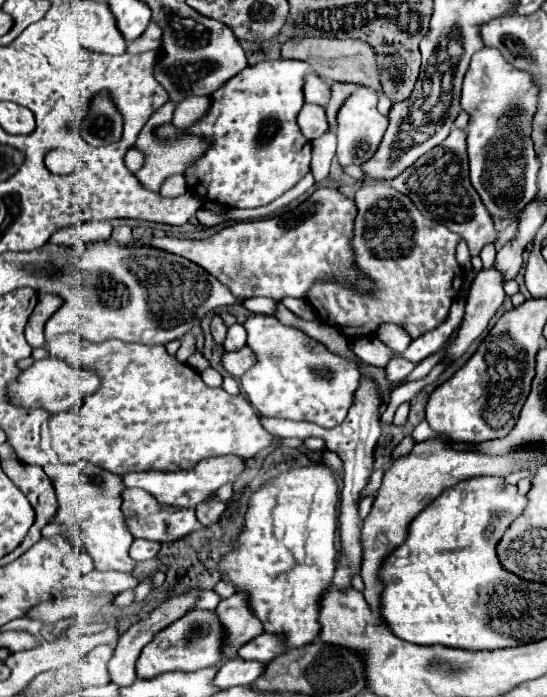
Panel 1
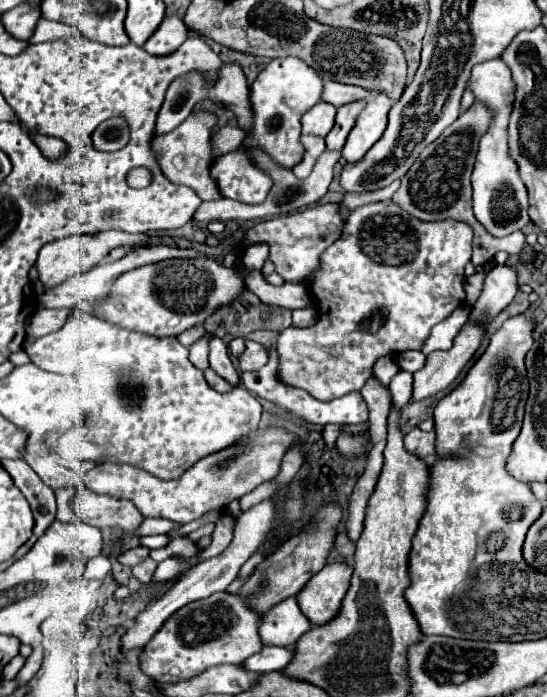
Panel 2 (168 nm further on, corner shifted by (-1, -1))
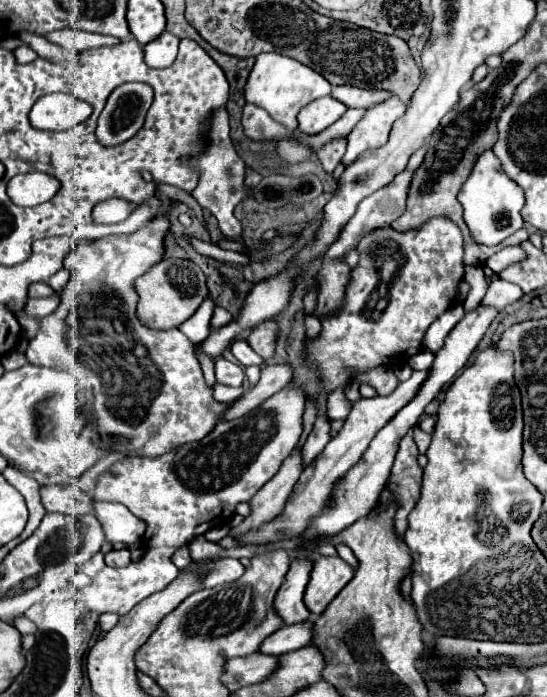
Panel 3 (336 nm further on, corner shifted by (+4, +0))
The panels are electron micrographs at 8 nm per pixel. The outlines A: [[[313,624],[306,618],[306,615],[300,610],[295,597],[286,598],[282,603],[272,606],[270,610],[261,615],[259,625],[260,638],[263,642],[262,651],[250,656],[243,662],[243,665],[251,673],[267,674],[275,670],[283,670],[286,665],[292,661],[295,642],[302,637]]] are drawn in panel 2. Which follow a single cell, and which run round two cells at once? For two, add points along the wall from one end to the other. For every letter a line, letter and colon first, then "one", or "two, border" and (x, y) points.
A: two, border (263, 645), (286, 645), (291, 648)

